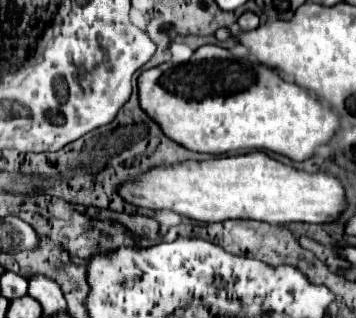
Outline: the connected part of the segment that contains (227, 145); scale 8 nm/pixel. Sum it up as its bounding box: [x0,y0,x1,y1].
[138,45,338,161]

